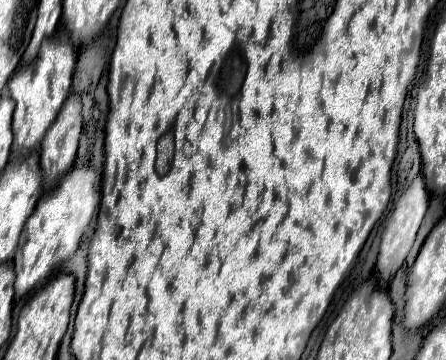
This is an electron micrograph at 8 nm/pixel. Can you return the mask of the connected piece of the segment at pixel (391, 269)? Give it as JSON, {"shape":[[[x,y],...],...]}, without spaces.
{"shape":[[[417,175],[411,185],[403,191],[403,195],[399,197],[399,201],[395,203],[395,209],[393,209],[393,215],[389,217],[387,221],[387,227],[383,231],[383,239],[381,239],[381,247],[379,247],[379,257],[377,257],[377,273],[379,273],[379,279],[381,279],[381,285],[387,285],[395,271],[403,265],[413,241],[415,241],[415,235],[419,231],[419,225],[425,217],[425,211],[427,211],[427,205],[429,205],[429,197],[427,197],[427,189],[425,189],[425,181],[421,175]]]}

